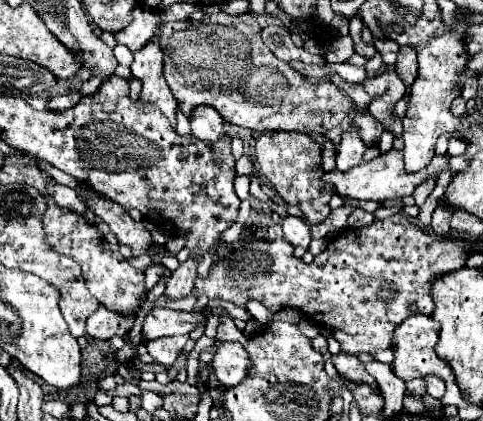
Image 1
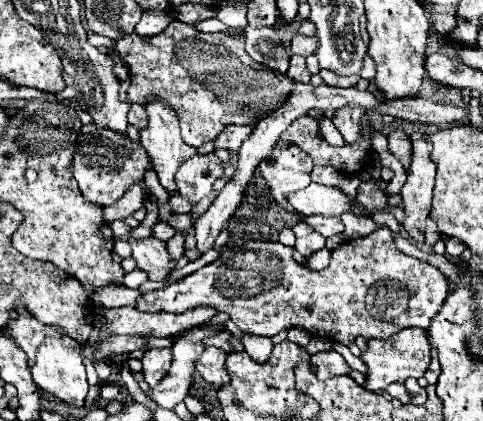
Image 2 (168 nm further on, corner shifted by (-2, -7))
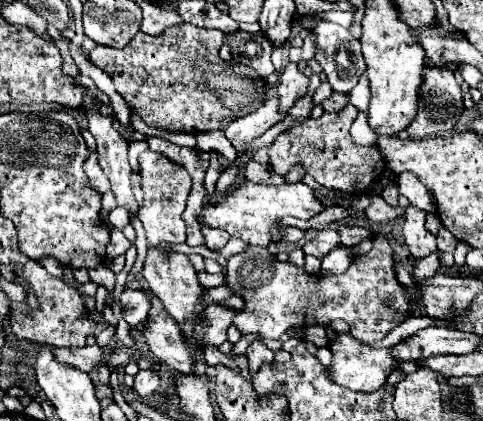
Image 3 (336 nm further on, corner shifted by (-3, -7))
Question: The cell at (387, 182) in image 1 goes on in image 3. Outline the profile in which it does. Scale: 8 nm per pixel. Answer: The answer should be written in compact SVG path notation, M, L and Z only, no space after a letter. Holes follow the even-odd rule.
M240 182L230 194L226 194L220 202L210 202L204 204L204 208L198 214L198 222L210 228L222 228L230 236L240 238L248 244L258 244L266 246L270 242L270 226L284 218L284 216L294 216L300 220L308 220L314 214L324 210L324 206L314 198L312 188L308 188L302 182L296 184L282 184L282 186L262 186L254 182Z

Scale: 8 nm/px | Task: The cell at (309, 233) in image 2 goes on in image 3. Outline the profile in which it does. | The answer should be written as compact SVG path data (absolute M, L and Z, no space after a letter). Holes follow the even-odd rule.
M328 228L328 230L318 232L314 240L306 242L306 244L302 246L302 250L304 250L304 254L312 254L312 256L316 256L316 258L324 258L330 250L340 248L340 246L342 246L342 242L340 242L338 232L332 230L332 228Z

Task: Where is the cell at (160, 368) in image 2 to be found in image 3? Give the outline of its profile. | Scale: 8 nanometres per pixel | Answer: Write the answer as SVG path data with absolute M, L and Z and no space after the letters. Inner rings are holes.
M140 370L140 372L134 376L134 386L132 386L132 388L134 388L140 396L148 396L148 394L156 392L158 384L160 384L160 378L158 378L156 372L152 372L152 370Z

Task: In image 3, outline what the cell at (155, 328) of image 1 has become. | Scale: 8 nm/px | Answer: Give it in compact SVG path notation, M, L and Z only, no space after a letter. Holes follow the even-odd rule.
M94 344L94 346L84 346L84 348L52 348L52 354L62 364L80 368L84 372L92 372L102 360L104 350Z

